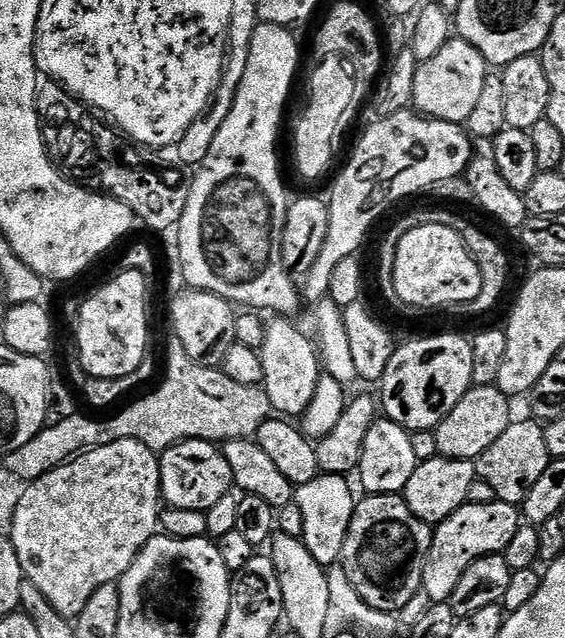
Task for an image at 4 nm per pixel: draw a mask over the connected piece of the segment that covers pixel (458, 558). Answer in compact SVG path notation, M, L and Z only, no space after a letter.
M493 500L484 505L462 505L456 513L434 526L431 550L425 563L422 596L427 596L426 600L431 603L450 602L457 583L461 583L461 575L469 571L472 563L482 557L499 555L506 551L520 526L520 510L504 501Z

